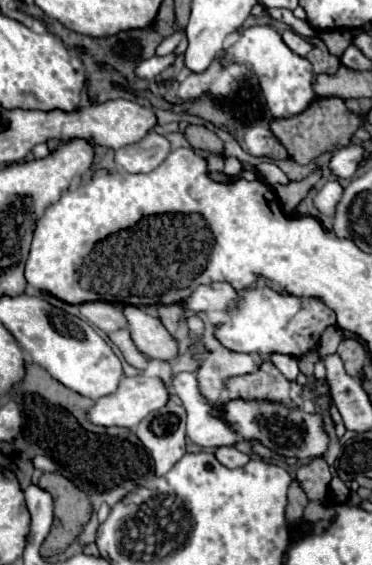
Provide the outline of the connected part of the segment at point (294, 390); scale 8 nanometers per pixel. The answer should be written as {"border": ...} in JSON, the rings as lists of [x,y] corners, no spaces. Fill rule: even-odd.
{"border":[[[265,362],[255,374],[229,378],[225,384],[233,398],[245,398],[245,400],[265,398],[283,404],[295,404],[297,396],[301,394],[301,386],[287,382],[283,374],[273,366],[273,362]]]}

